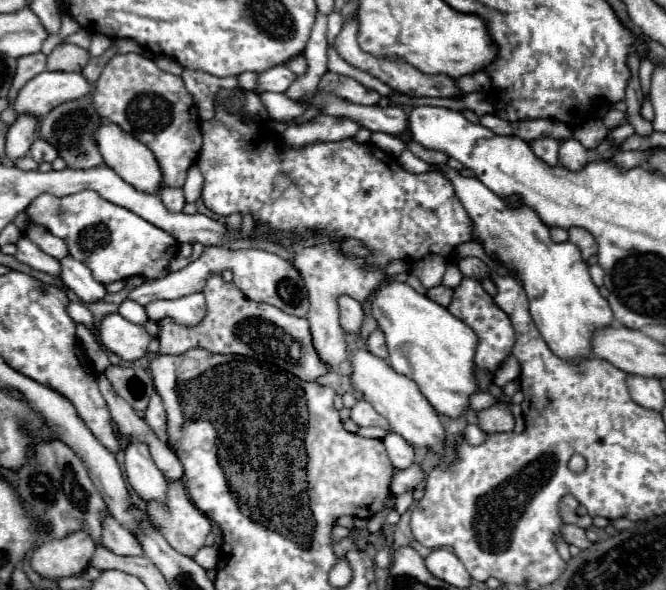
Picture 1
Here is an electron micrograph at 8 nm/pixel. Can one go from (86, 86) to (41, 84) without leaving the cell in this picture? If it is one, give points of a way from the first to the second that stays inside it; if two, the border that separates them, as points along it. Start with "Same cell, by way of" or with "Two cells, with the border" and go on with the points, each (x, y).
Same cell, by way of (56, 80)

